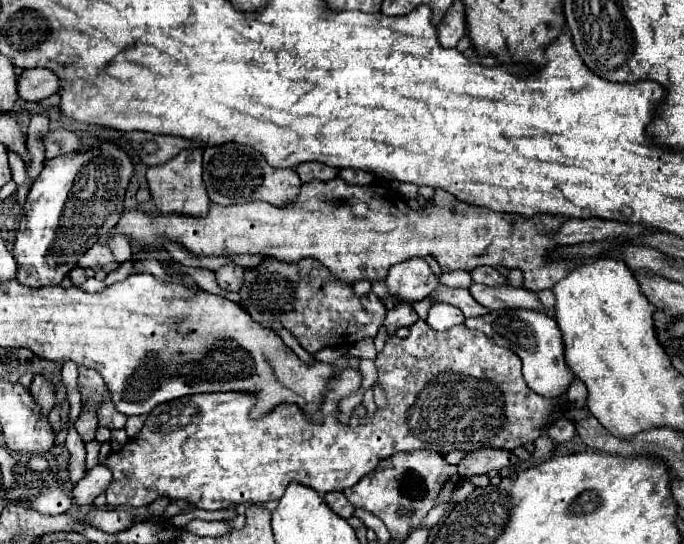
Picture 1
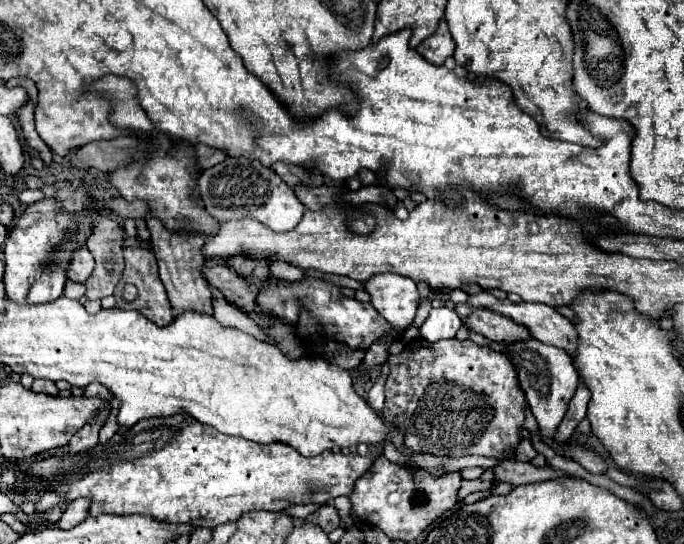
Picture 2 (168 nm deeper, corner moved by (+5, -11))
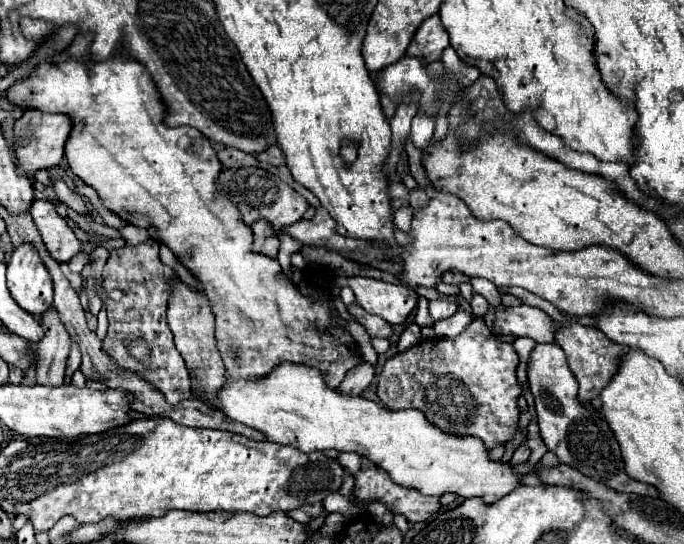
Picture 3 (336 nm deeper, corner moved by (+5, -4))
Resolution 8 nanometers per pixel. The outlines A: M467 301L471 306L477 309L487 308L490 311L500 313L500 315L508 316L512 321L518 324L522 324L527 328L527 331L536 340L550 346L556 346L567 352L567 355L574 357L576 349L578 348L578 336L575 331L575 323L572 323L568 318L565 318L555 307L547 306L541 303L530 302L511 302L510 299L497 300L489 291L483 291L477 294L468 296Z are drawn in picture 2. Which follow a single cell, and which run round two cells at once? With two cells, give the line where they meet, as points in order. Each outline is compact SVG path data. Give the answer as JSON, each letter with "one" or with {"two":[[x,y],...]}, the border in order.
{"A":"one"}

